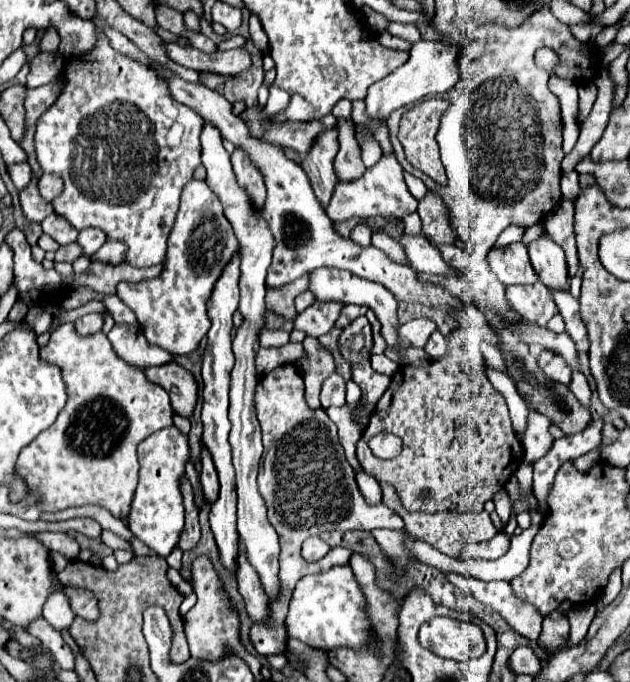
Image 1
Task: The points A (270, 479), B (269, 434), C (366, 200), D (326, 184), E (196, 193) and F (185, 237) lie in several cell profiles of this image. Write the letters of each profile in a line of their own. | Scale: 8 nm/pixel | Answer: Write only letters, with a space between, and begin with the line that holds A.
A B
C
D
E F

